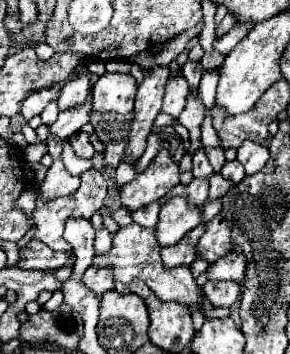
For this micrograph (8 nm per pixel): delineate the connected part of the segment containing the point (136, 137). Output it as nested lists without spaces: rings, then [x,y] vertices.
[[[156,66],[152,76],[146,76],[144,82],[138,86],[128,148],[122,156],[122,160],[138,160],[142,156],[142,152],[146,148],[146,138],[148,138],[154,118],[162,106],[164,84],[166,84],[168,76],[170,76],[168,66]]]

